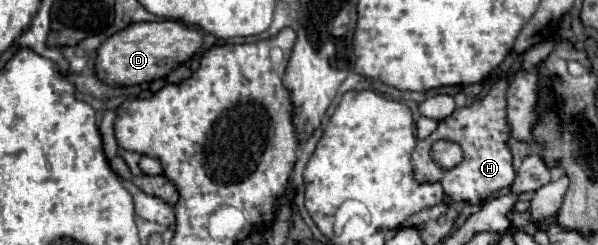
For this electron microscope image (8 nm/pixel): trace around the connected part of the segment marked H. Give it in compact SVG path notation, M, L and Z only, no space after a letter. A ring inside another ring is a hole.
M501 78L493 84L491 92L467 108L457 108L453 116L439 122L439 128L425 140L417 142L417 148L413 152L413 168L415 178L419 182L433 182L439 180L445 194L453 200L465 200L471 204L483 204L493 192L511 186L515 180L515 172L511 166L511 152L507 146L509 140L509 126L505 118L505 90L507 80ZM437 140L453 140L463 150L463 162L457 164L451 170L441 168L431 158L431 144Z

